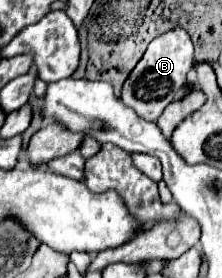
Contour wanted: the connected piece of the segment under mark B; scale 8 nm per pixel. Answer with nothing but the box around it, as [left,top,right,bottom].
[122,27,192,121]

